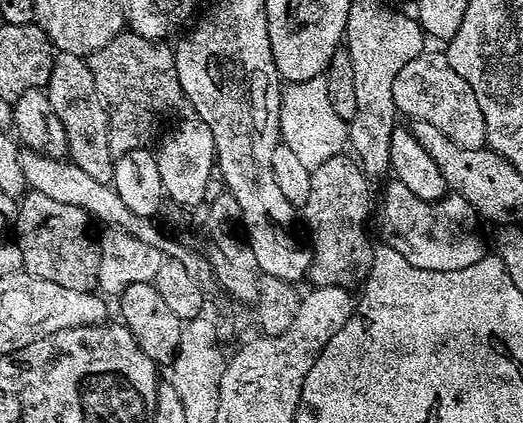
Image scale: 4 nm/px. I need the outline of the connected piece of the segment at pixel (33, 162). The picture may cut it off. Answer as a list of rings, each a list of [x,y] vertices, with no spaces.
[[[23,149],[20,153],[20,166],[24,168],[24,181],[29,190],[44,193],[44,197],[52,197],[52,201],[64,201],[64,205],[76,205],[87,211],[91,220],[98,222],[99,219],[106,227],[124,229],[128,233],[132,233],[132,237],[140,237],[140,241],[148,241],[148,245],[160,249],[163,256],[179,259],[184,265],[184,269],[188,269],[188,273],[195,276],[199,274],[199,252],[197,255],[196,252],[189,251],[184,244],[177,243],[179,240],[167,234],[153,218],[145,219],[132,213],[132,209],[128,209],[128,205],[124,205],[124,201],[120,201],[120,197],[114,192],[111,184],[96,181],[96,177],[88,177],[88,173],[84,173],[84,169],[80,169],[73,161],[53,159],[47,155]]]

